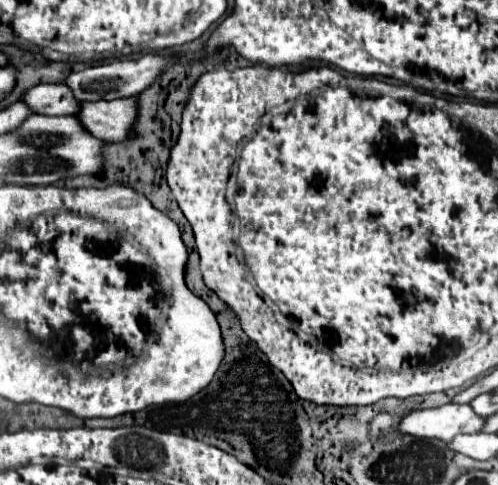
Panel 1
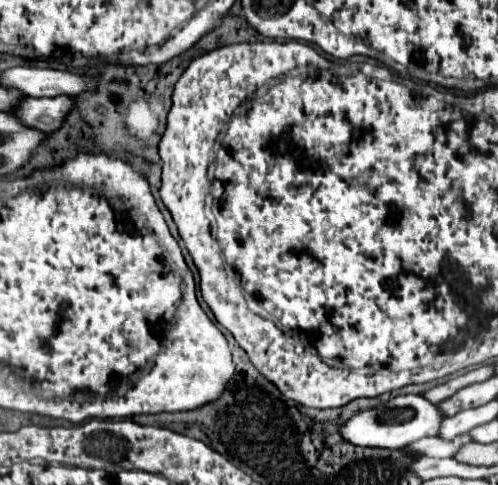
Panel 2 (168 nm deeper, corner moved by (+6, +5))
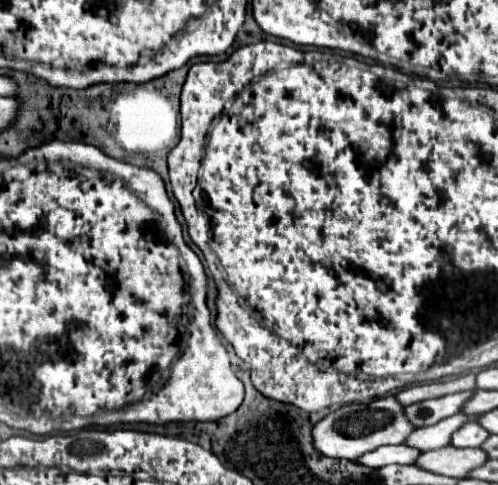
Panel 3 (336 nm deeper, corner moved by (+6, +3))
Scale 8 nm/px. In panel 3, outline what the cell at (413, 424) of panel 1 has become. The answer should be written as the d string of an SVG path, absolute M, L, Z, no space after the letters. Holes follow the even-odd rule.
M386 396L368 404L348 404L328 412L320 422L312 426L312 442L322 456L356 460L364 452L376 450L384 444L402 444L412 430L414 426L406 420L402 404L398 404L394 396Z

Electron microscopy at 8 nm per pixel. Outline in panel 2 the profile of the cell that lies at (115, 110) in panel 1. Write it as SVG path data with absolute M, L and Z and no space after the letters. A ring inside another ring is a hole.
M66 94L56 98L26 98L14 114L22 118L28 126L34 126L42 132L56 132L62 128L62 124L68 118L68 112L74 110L76 98L70 98Z

